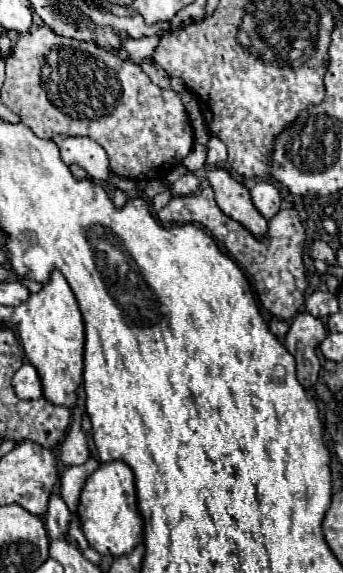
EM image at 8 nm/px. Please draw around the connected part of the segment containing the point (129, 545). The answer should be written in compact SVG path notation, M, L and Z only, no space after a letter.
M124 461L100 463L100 467L86 479L86 485L80 493L78 519L90 547L94 547L100 555L126 555L142 541L144 525L136 507L134 473Z

